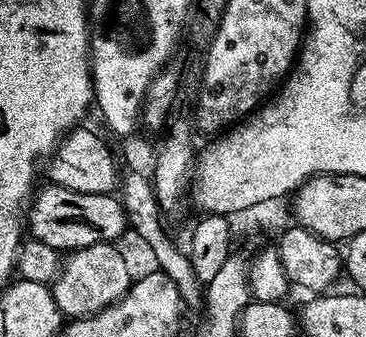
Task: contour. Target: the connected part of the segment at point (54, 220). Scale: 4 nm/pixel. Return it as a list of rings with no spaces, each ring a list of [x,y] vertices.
[[[44,184],[40,191],[35,191],[30,205],[26,210],[26,226],[30,231],[31,237],[38,239],[42,244],[50,244],[50,248],[61,252],[71,252],[81,250],[87,246],[93,246],[99,242],[115,243],[116,237],[128,226],[128,216],[124,212],[124,204],[119,197],[112,194],[91,194],[90,192],[74,192],[70,188],[62,188],[55,184]]]

